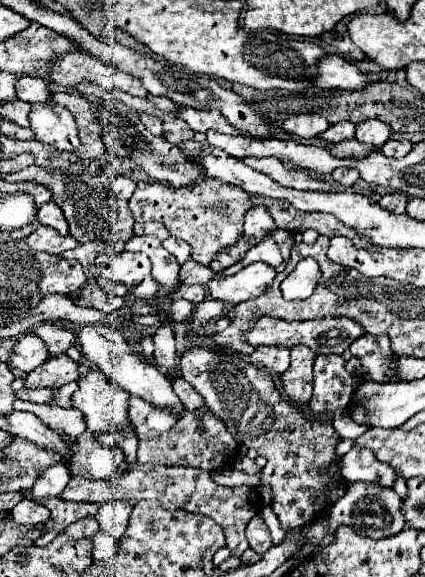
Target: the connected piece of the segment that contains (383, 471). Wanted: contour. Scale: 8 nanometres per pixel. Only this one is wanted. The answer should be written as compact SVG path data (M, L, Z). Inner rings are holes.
M354 446L348 454L344 454L342 474L346 476L348 482L364 480L386 488L392 488L394 480L398 478L388 464L376 460L368 448L358 448L358 446Z

